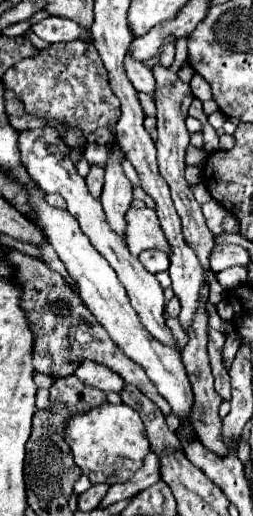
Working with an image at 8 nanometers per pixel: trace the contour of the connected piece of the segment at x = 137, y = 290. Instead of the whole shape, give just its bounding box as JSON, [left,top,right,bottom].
[19,129,181,353]

